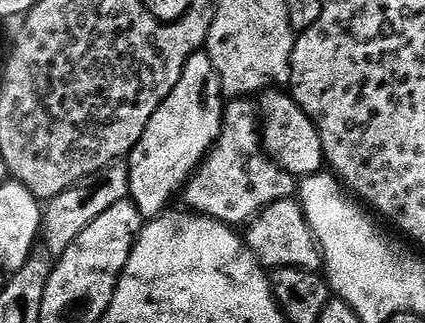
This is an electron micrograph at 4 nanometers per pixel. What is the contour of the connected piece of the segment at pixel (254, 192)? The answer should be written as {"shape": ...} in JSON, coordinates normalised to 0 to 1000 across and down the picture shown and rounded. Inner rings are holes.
{"shape":[[[574,300],[534,310],[522,341],[518,418],[438,567],[435,644],[544,703],[569,703],[609,672],[640,628],[692,610],[694,598],[696,554],[661,523],[616,449],[605,322]]]}

